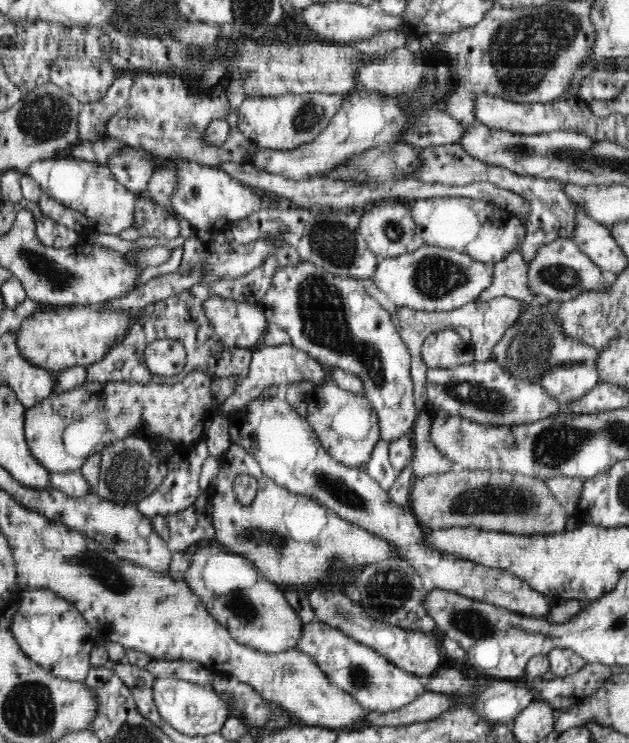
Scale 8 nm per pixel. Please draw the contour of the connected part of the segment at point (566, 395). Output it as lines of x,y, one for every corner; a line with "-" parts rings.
564,364
542,374
542,387
558,402
572,402
592,390
599,376
592,364

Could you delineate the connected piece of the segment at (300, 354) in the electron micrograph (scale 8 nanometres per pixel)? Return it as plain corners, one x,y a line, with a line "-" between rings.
281,344
280,346
258,346
252,352
248,376
234,388
232,395
227,396
222,404
222,416
227,418
239,417
242,411
247,408
248,402
254,400
266,386
276,385
285,388
292,383
310,381
314,385
321,385
326,382
328,368
324,367
307,352
296,348
292,344

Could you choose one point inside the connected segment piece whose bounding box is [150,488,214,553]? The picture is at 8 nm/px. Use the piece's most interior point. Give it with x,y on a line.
180,531

